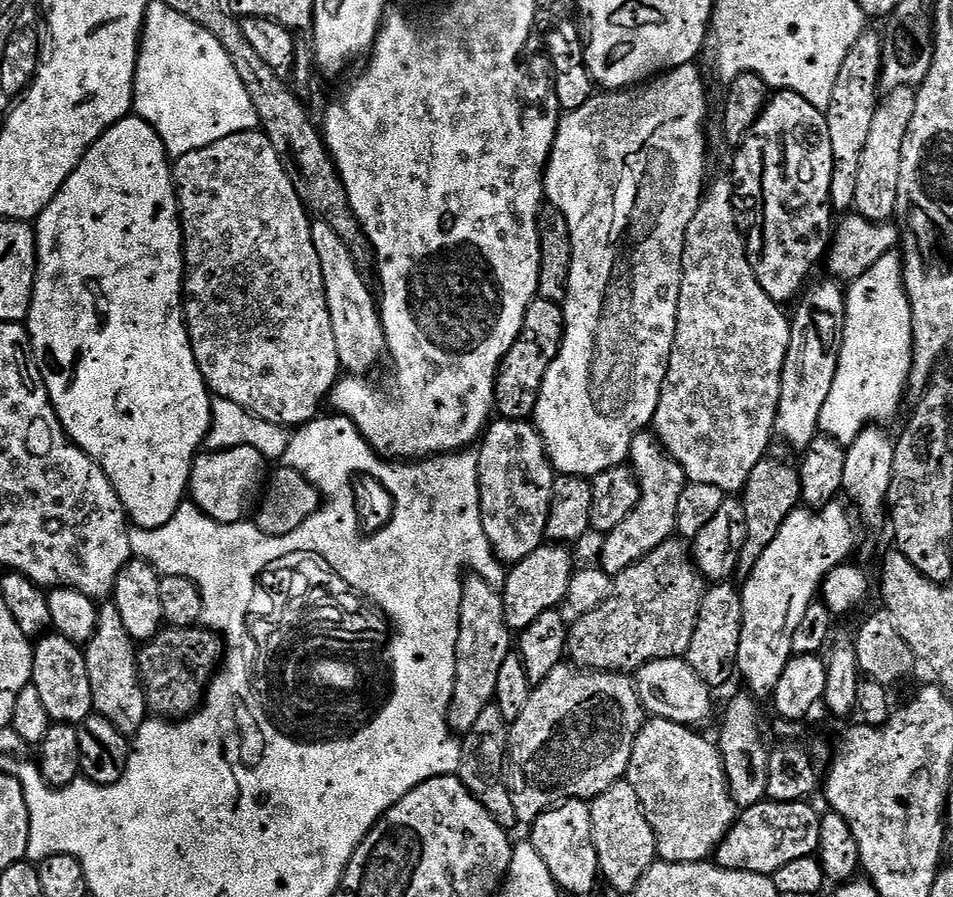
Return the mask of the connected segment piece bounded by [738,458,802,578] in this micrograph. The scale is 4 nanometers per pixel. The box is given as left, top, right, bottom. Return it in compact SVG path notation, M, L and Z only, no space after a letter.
M765 459L764 463L754 468L742 493L748 537L740 555L738 572L744 578L754 570L754 566L766 550L766 546L770 546L770 542L774 542L778 530L782 530L782 522L786 522L788 515L802 504L799 467L795 463L787 464L784 460L772 459Z

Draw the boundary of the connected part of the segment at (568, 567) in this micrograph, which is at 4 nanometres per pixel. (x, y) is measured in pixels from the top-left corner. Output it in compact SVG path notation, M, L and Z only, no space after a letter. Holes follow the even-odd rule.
M545 543L534 550L522 562L511 565L508 581L502 584L504 609L508 627L513 630L523 630L538 618L538 614L546 614L559 609L568 599L568 587L574 573L572 556L567 547ZM561 604L561 605L560 605Z

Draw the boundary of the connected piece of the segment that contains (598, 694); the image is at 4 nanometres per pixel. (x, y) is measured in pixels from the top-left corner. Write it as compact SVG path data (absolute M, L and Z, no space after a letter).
M568 662L557 666L545 680L539 681L539 683L533 687L530 698L526 702L526 710L522 710L522 714L518 714L518 718L511 721L510 724L510 731L508 732L510 787L512 790L512 801L514 802L517 821L524 822L524 820L527 820L527 822L533 822L543 812L550 811L557 805L563 804L564 801L583 800L591 802L606 790L610 790L610 786L614 786L618 781L625 779L628 775L628 767L630 766L630 758L634 750L636 736L640 733L645 723L646 713L644 711L644 705L640 702L640 696L636 692L636 686L631 675L621 674L619 672L581 670L579 667L573 666Z

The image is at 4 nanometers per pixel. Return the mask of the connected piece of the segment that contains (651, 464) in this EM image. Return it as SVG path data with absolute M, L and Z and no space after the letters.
M645 430L634 438L630 464L640 477L640 501L638 506L613 532L603 537L604 549L600 552L599 567L613 578L619 572L625 572L631 564L637 564L643 556L669 539L676 532L676 515L678 514L678 498L682 498L682 490L686 477L682 466L660 444L655 431Z

